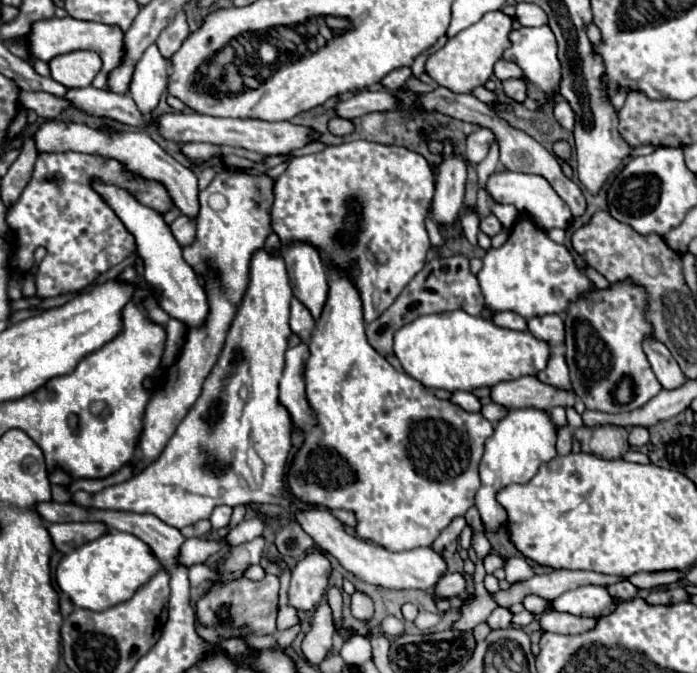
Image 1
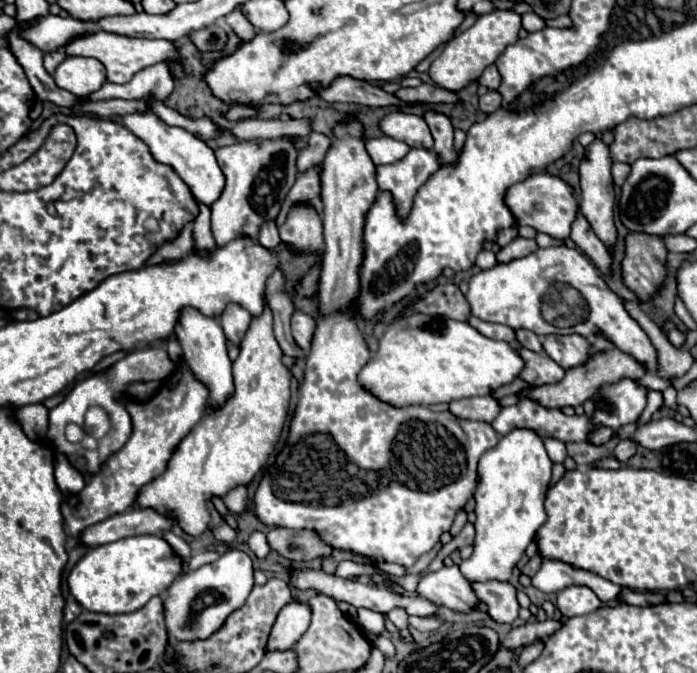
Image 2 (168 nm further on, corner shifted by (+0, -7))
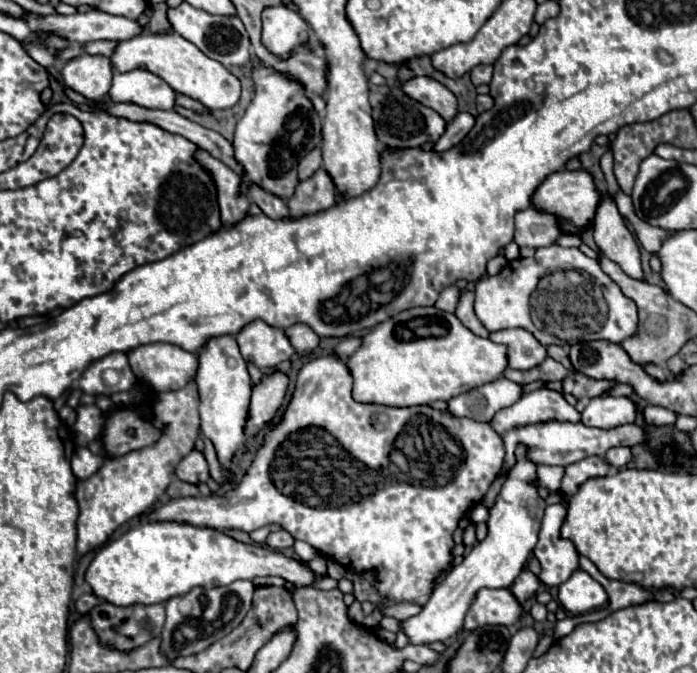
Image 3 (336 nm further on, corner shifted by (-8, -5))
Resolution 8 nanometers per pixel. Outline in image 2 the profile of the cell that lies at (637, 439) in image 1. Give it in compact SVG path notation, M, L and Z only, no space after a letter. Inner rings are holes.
M623 439L623 441L617 443L617 447L613 451L613 457L619 459L621 463L627 463L635 455L635 451L637 451L637 445L631 439Z

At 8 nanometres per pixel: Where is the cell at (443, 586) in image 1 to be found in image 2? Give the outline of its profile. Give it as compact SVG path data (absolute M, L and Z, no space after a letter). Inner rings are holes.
M487 581L471 583L477 597L489 605L489 615L499 623L513 623L519 613L517 589L511 583Z

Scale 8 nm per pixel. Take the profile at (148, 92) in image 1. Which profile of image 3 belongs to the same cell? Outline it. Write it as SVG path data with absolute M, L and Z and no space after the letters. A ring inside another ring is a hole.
M197 147L193 153L193 159L199 163L203 171L207 171L215 183L217 189L217 203L221 209L221 221L223 223L237 223L245 217L249 209L249 199L239 193L239 175L227 167L223 161L211 157L205 149Z

